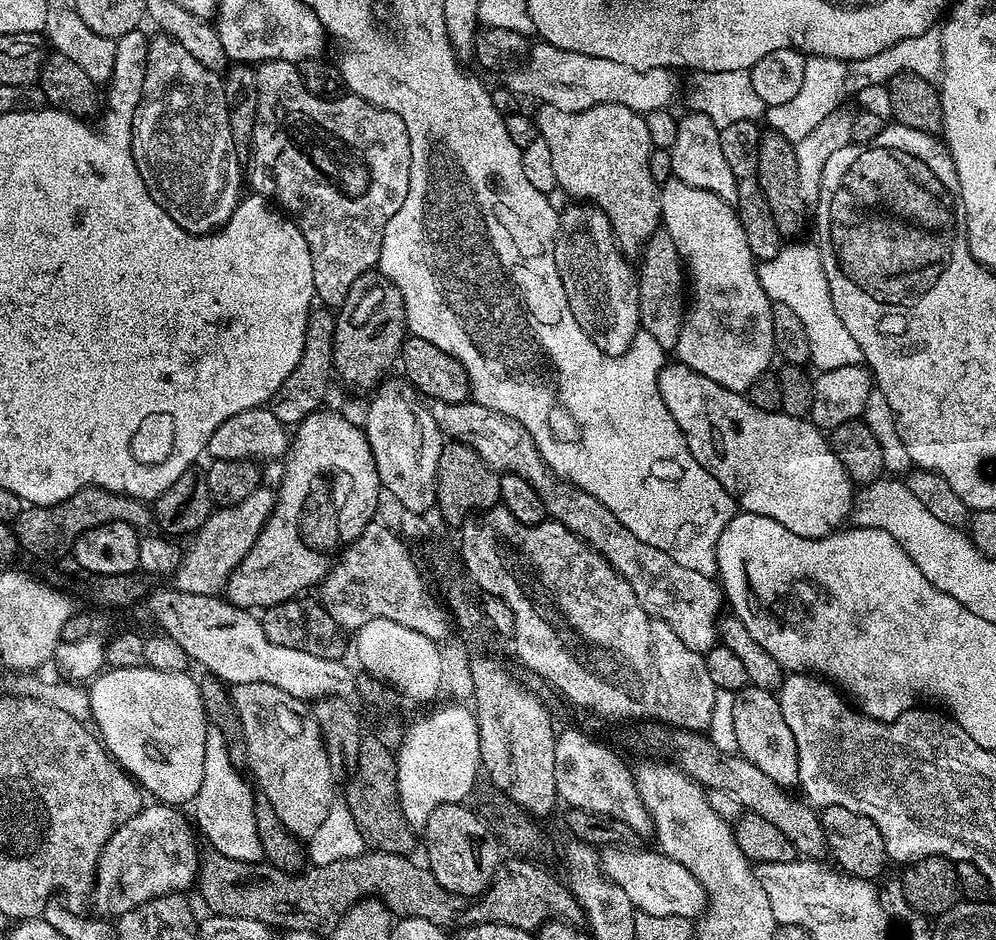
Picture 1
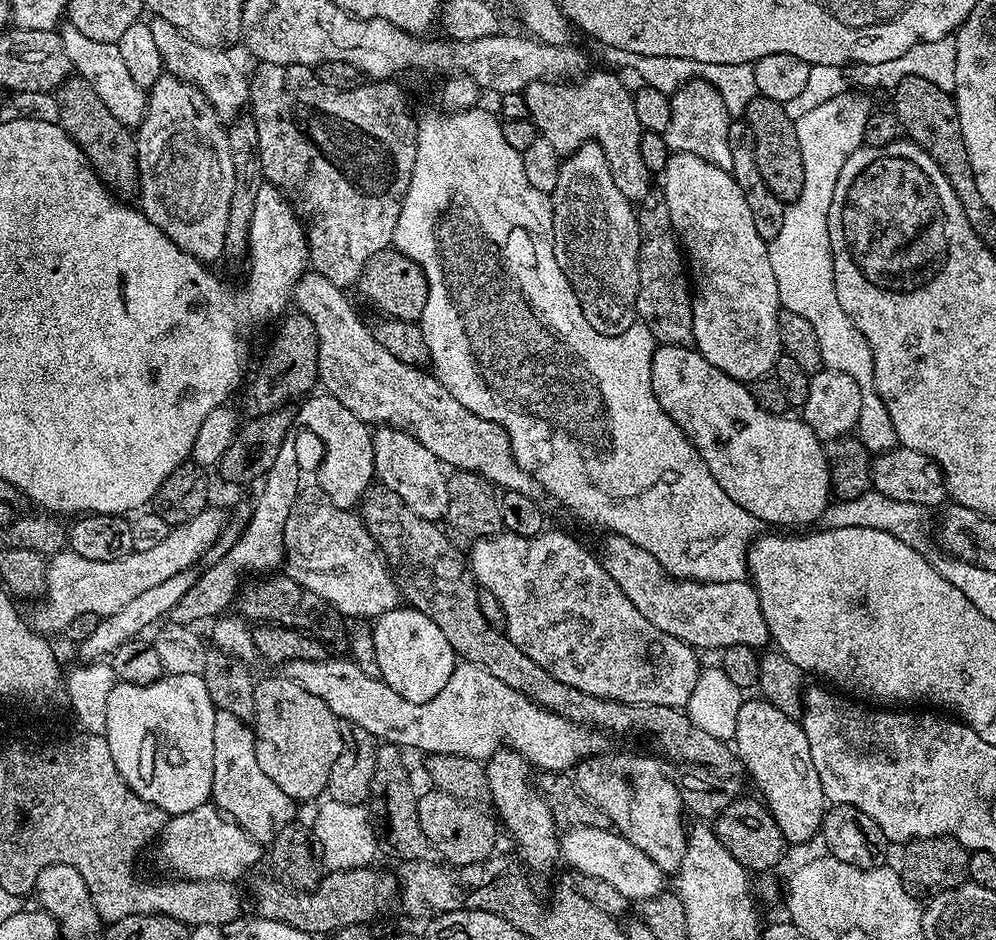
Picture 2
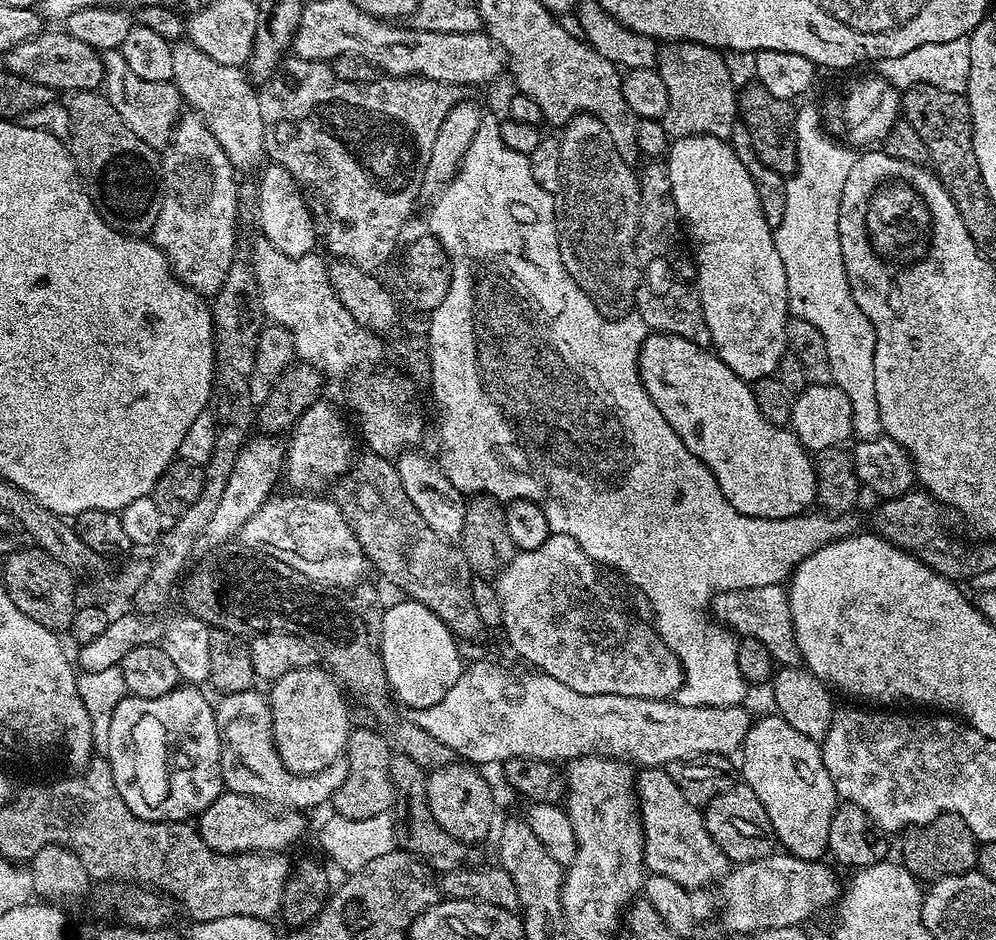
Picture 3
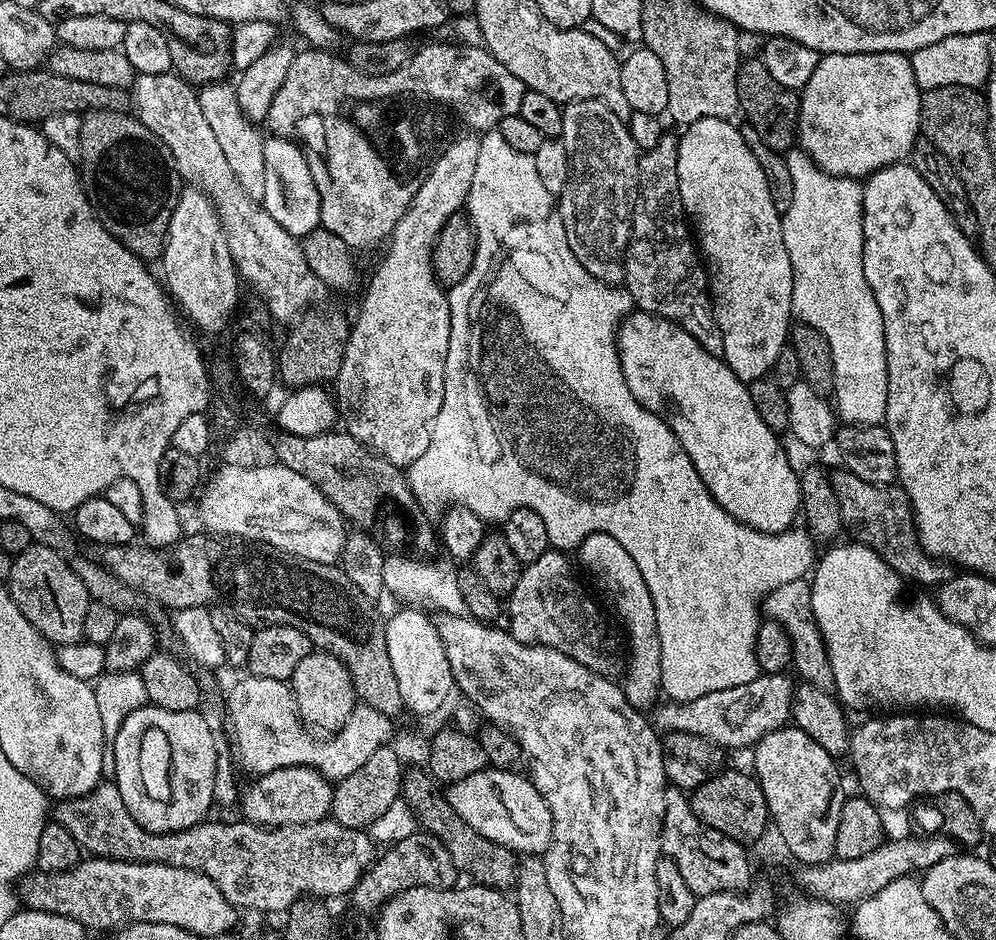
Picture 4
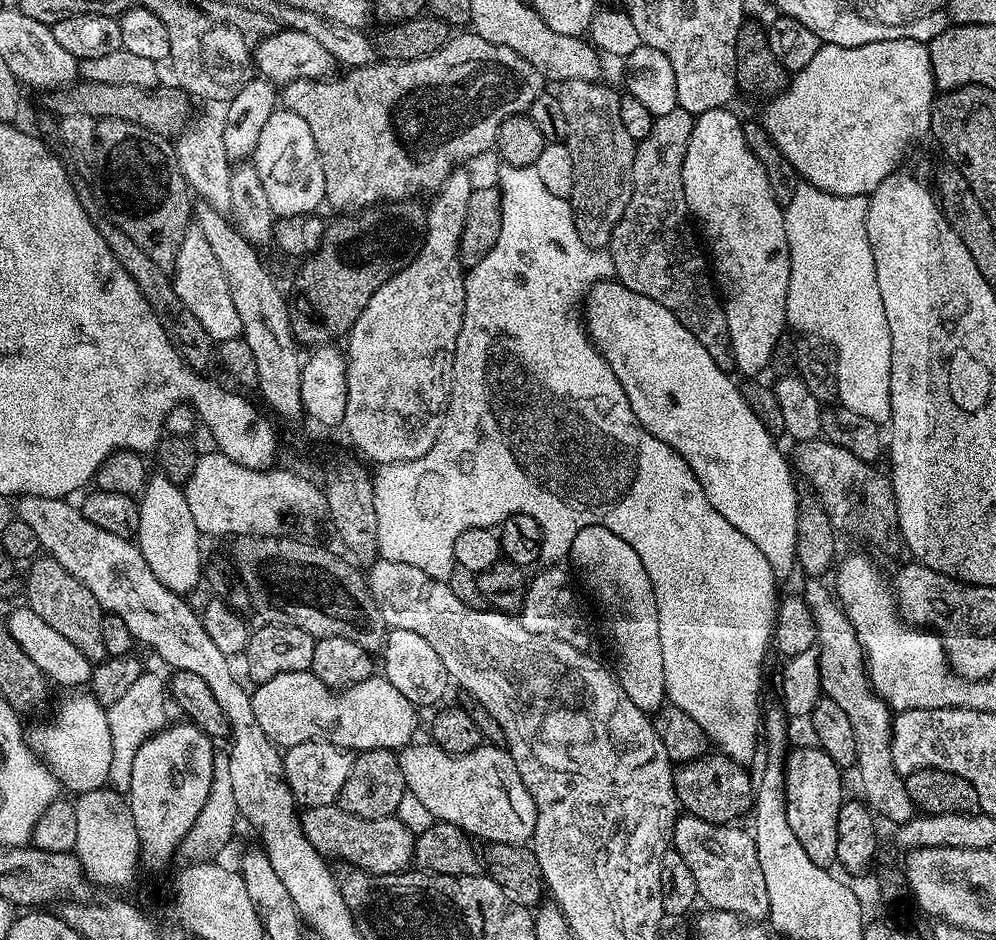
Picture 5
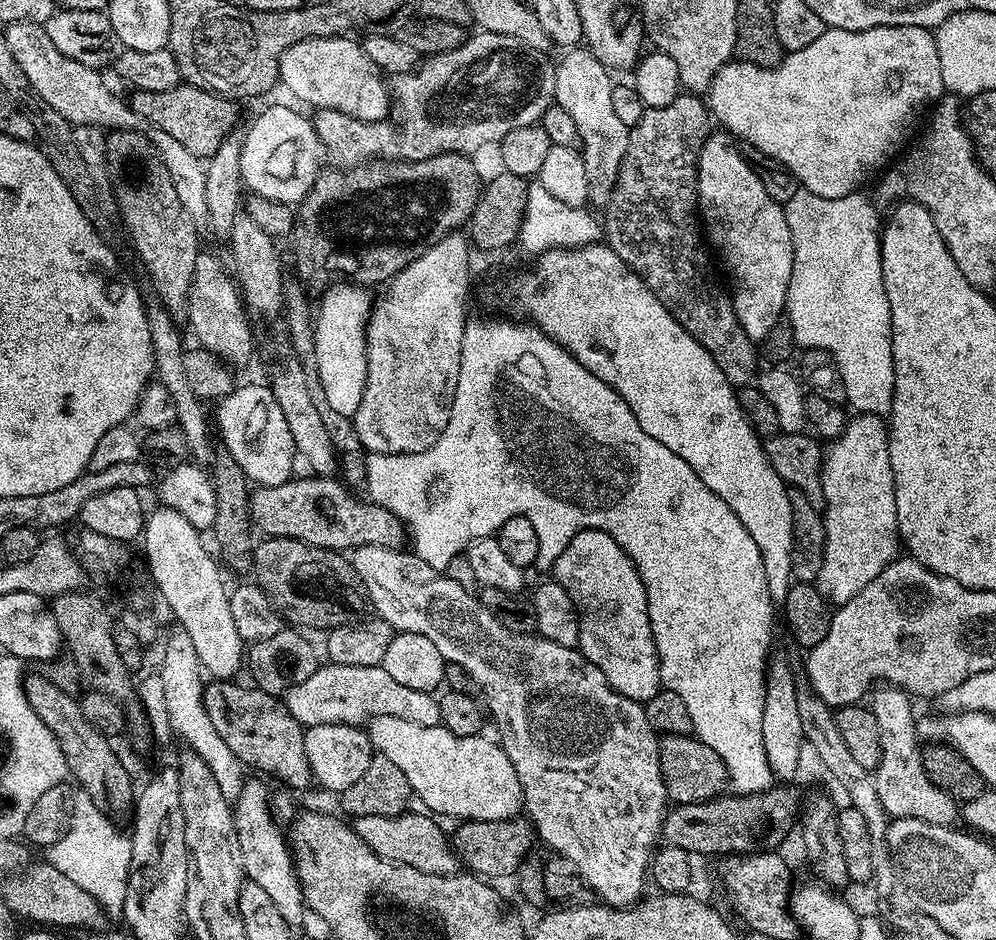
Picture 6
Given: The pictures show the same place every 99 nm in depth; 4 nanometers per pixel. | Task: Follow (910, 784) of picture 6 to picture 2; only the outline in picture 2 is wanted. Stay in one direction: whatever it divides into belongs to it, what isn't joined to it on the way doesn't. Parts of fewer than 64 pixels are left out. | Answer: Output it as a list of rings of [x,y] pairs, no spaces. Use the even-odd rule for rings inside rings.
[[[608,534],[605,537],[604,553],[599,553],[598,559],[606,574],[618,582],[622,594],[634,602],[642,618],[658,626],[658,630],[678,638],[693,650],[723,650],[730,646],[750,646],[760,650],[765,647],[764,643],[769,643],[766,618],[762,614],[758,594],[747,579],[730,582],[677,580],[661,566],[654,554],[642,550],[642,546],[621,536]]]

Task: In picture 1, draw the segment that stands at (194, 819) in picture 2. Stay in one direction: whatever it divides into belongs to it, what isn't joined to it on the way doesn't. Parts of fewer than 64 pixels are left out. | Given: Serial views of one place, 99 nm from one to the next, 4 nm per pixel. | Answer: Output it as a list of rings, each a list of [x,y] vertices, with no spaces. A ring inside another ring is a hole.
[[[152,802],[112,832],[96,863],[96,878],[90,889],[90,897],[101,917],[118,918],[156,896],[187,893],[187,888],[197,883],[197,837],[193,825],[189,821],[188,825],[180,812],[183,811],[179,807]]]

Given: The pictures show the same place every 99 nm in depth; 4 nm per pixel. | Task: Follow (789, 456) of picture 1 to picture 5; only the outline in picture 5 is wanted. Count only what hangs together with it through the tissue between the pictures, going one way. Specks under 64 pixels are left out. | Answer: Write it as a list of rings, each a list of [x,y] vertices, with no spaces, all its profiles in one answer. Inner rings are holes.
[[[609,278],[595,284],[588,291],[582,315],[596,349],[606,358],[610,370],[614,370],[614,378],[622,382],[622,390],[626,390],[626,398],[630,402],[630,410],[634,410],[634,418],[640,426],[654,438],[666,442],[690,466],[692,473],[698,478],[702,490],[706,490],[706,498],[734,530],[746,534],[758,550],[762,550],[766,562],[770,562],[772,573],[784,578],[796,568],[796,539],[798,538],[798,502],[796,501],[796,480],[794,468],[787,455],[780,453],[777,437],[772,436],[762,422],[758,422],[754,410],[746,406],[746,398],[742,398],[740,384],[732,381],[729,373],[724,372],[714,358],[654,298],[646,298],[625,284]]]

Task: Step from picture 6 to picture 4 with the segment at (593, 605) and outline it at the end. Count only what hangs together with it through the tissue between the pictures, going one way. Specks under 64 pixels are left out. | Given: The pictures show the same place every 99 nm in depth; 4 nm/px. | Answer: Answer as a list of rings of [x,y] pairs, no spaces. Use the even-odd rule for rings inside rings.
[[[595,532],[587,536],[580,543],[578,555],[581,566],[604,591],[604,596],[612,603],[621,626],[628,631],[628,644],[632,647],[632,654],[626,676],[622,679],[626,702],[641,710],[651,709],[662,696],[662,646],[658,642],[658,618],[654,614],[654,598],[650,598],[650,590],[642,579],[642,570],[638,570],[626,546],[622,546],[618,538],[605,532]]]

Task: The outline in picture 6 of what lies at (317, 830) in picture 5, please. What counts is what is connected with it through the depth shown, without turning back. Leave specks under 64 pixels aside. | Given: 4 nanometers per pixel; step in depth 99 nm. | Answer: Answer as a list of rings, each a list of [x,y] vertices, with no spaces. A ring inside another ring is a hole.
[[[408,810],[399,816],[358,816],[355,817],[354,827],[358,838],[362,838],[374,854],[394,860],[397,864],[414,866],[414,870],[422,870],[426,874],[451,876],[457,871],[458,859],[439,822],[431,815]]]

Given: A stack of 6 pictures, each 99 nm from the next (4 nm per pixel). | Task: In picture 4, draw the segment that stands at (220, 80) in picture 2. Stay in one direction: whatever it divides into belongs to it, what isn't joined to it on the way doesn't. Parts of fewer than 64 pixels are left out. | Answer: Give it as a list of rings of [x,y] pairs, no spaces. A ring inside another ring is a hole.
[[[217,82],[206,84],[199,89],[200,105],[202,114],[206,122],[210,125],[210,130],[222,149],[222,154],[226,154],[226,162],[230,166],[230,171],[234,178],[242,186],[242,190],[251,200],[263,201],[266,194],[266,154],[264,153],[265,137],[260,136],[260,132],[253,121],[246,118],[242,106],[238,106],[238,94],[235,87],[228,82]]]

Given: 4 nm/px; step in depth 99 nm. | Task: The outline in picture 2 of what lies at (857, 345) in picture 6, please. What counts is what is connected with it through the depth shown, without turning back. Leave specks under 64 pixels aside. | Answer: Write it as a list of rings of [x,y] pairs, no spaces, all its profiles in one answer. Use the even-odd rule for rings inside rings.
[[[849,90],[838,94],[838,98],[829,98],[826,102],[822,102],[822,106],[814,106],[814,110],[810,110],[807,114],[802,114],[796,119],[796,133],[798,134],[798,146],[802,154],[802,166],[804,167],[804,181],[802,182],[802,194],[798,194],[798,198],[792,204],[787,205],[782,218],[782,230],[778,230],[778,238],[774,238],[768,245],[768,257],[770,258],[770,266],[774,269],[774,279],[778,282],[778,298],[783,311],[793,312],[806,318],[806,322],[810,322],[810,326],[814,326],[814,334],[818,334],[818,346],[822,346],[822,362],[824,368],[829,372],[841,372],[842,374],[850,374],[850,378],[854,378],[854,382],[858,382],[858,390],[862,390],[862,410],[858,410],[858,425],[866,426],[866,424],[882,424],[882,426],[890,425],[890,414],[886,410],[886,406],[882,402],[882,398],[876,389],[874,382],[874,354],[870,350],[870,342],[866,342],[866,338],[862,338],[862,334],[854,326],[854,322],[846,314],[846,310],[842,310],[842,306],[838,302],[838,294],[834,290],[834,262],[832,261],[832,251],[830,250],[830,238],[828,237],[828,215],[830,214],[830,198],[834,194],[834,185],[838,182],[838,174],[842,170],[842,166],[846,162],[846,158],[850,158],[850,154],[854,154],[854,150],[858,150],[864,144],[864,131],[866,130],[866,118],[874,110],[874,104],[868,96],[863,96],[860,90]]]

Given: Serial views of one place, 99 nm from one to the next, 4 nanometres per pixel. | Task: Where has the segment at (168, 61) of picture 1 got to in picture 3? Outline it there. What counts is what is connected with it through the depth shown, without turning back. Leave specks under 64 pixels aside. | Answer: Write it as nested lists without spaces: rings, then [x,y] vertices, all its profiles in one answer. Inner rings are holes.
[[[188,114],[188,117],[177,119],[171,133],[170,141],[172,145],[169,146],[165,152],[160,156],[160,174],[159,179],[162,181],[162,195],[160,197],[160,209],[158,210],[158,218],[154,222],[150,239],[156,247],[164,251],[165,256],[168,257],[168,265],[172,268],[172,272],[180,279],[186,286],[190,286],[200,296],[211,298],[215,296],[216,291],[222,286],[222,282],[226,282],[226,274],[230,274],[230,266],[232,261],[237,257],[236,252],[236,180],[234,169],[230,158],[226,158],[226,150],[222,150],[222,146],[218,146],[218,142],[214,138],[214,134],[210,134],[210,130],[204,125],[203,120],[195,114]]]

